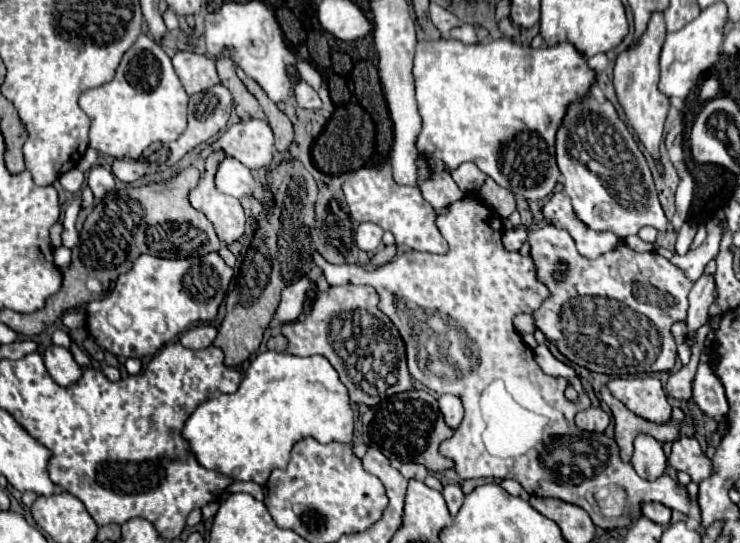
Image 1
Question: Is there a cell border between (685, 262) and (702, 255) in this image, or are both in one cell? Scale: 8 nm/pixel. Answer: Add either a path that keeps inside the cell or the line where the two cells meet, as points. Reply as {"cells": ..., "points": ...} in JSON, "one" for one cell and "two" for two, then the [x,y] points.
{"cells":"one","points":[[693,260]]}

